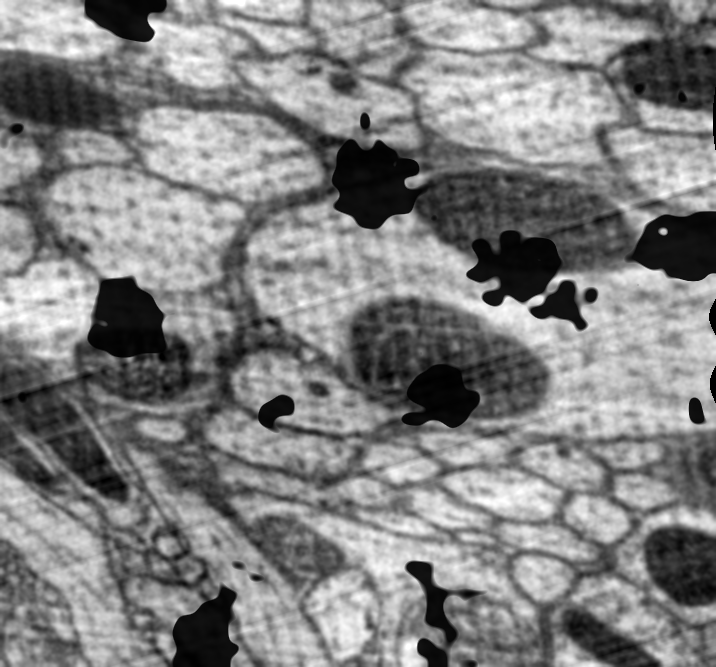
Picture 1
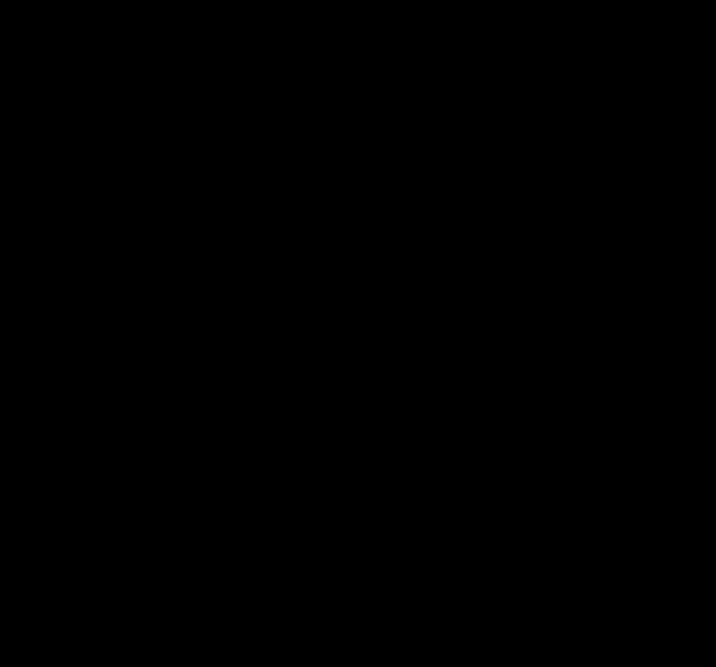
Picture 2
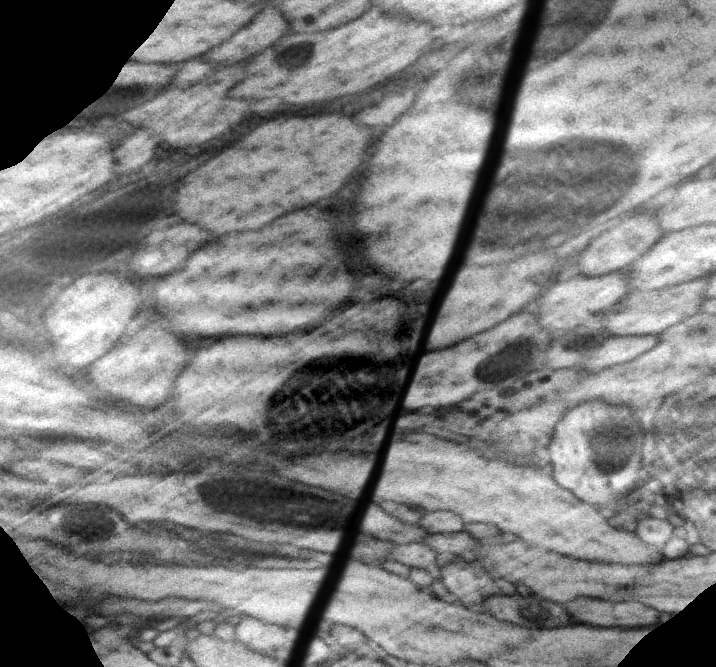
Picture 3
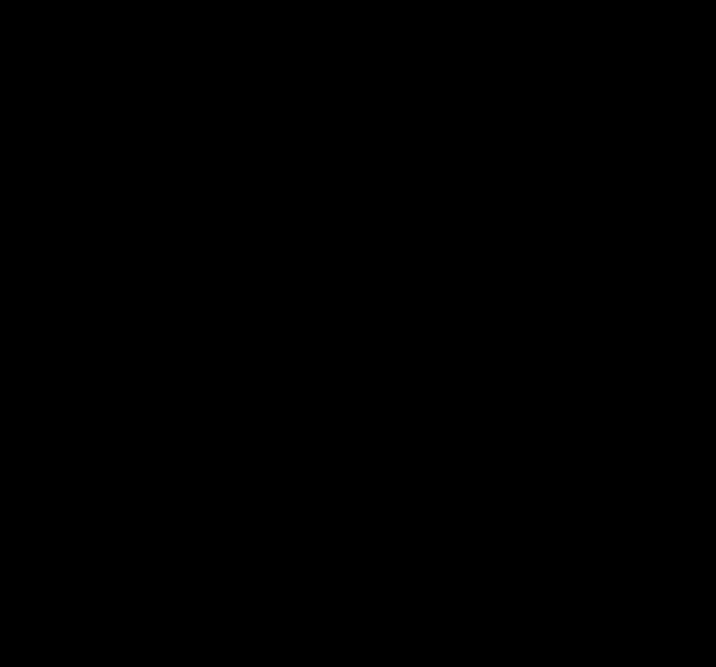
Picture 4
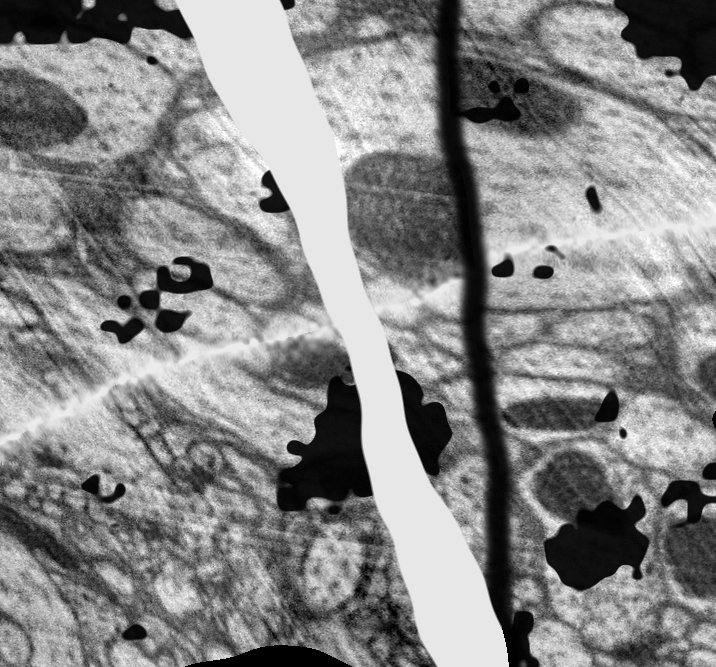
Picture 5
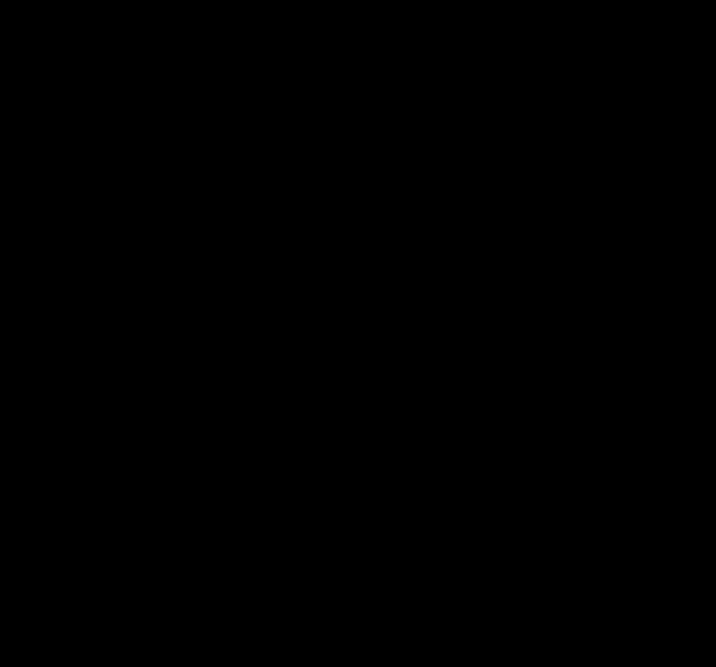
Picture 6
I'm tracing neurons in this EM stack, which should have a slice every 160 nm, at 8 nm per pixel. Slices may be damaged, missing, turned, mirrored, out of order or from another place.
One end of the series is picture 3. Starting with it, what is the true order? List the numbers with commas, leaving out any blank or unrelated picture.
3, 1, 5

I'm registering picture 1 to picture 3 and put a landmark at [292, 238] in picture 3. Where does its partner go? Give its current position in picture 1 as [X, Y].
[230, 221]

